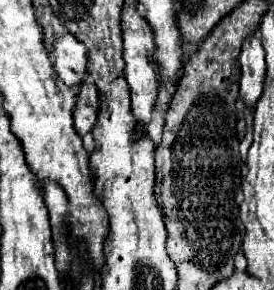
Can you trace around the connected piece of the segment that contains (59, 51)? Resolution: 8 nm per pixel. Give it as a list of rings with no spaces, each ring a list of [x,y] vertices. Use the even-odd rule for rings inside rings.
[[[73,35],[57,37],[55,41],[55,71],[69,87],[79,87],[87,79],[87,47]]]

